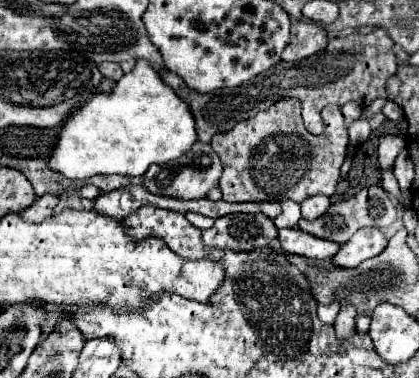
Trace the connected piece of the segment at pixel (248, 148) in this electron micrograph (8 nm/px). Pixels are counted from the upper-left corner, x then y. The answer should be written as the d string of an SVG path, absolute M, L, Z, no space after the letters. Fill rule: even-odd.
M286 98L268 110L238 122L232 130L216 134L212 148L220 156L224 172L218 188L226 202L262 202L262 200L294 200L304 202L314 194L332 196L342 178L340 166L346 158L348 132L338 106L322 110L324 132L312 136L300 116L300 100Z

